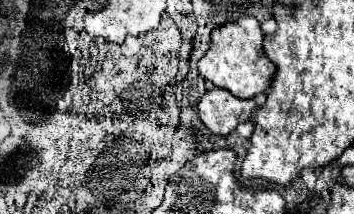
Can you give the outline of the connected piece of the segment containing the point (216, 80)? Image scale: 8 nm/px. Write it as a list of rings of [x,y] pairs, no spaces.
[[[243,16],[241,20],[227,22],[211,32],[211,44],[205,56],[199,60],[199,76],[209,80],[217,88],[229,90],[237,98],[255,98],[259,92],[265,92],[271,82],[275,68],[271,60],[263,54],[263,32],[257,18]]]

